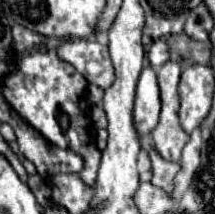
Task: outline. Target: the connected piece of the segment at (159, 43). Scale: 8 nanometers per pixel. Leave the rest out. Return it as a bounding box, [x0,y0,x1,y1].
[147,40,169,70]

